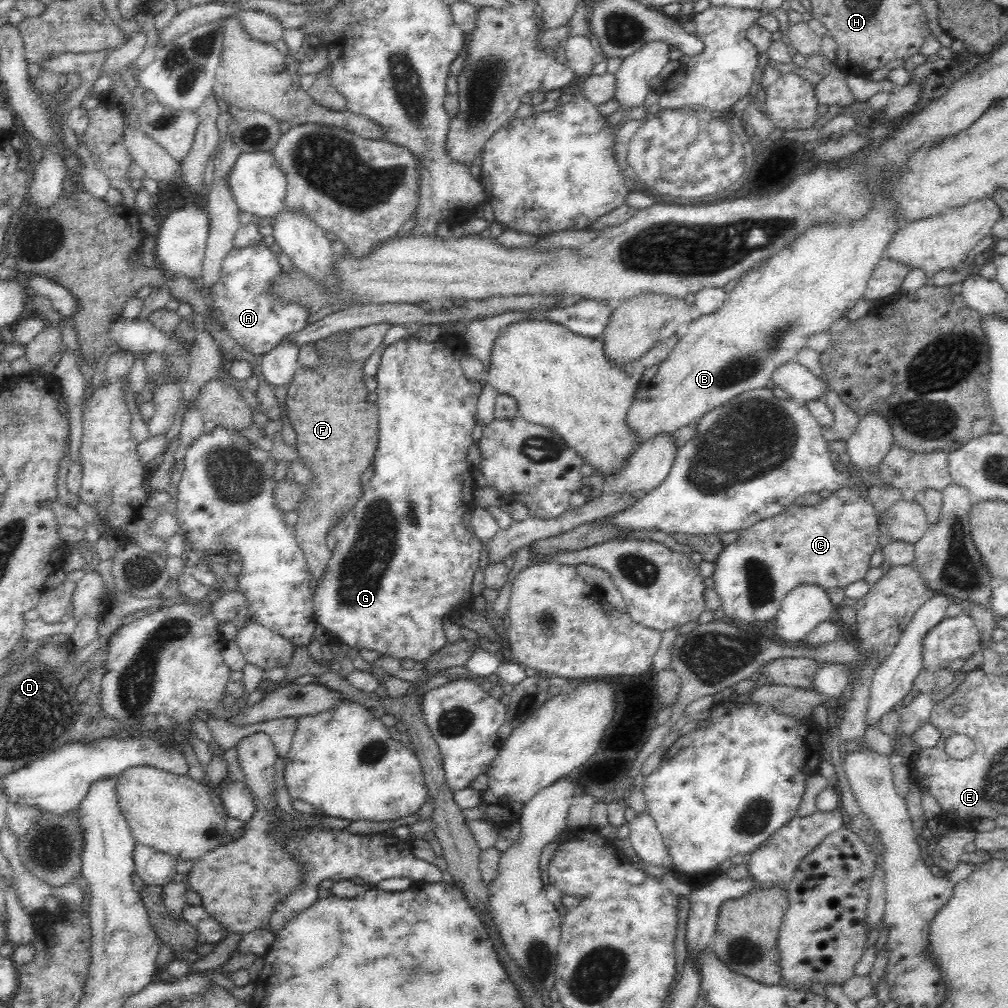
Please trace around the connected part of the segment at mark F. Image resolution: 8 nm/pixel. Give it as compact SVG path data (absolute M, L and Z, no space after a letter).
M378 322L354 329L348 338L350 368L335 368L325 360L320 361L316 370L301 367L285 395L289 423L297 434L300 462L314 476L314 482L305 486L306 498L297 508L299 518L293 531L305 554L310 578L317 582L327 569L332 554L326 544L326 534L361 497L360 478L376 452L379 417L377 406L366 400L368 391L362 382L363 367L393 326L390 322Z

